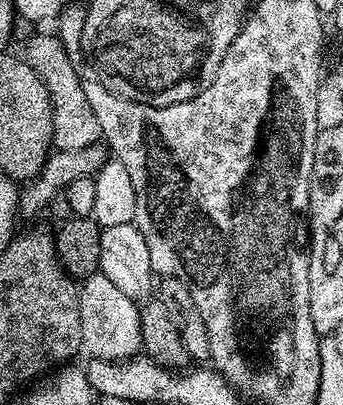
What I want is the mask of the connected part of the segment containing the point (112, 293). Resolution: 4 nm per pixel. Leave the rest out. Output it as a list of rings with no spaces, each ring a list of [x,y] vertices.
[[[100,270],[83,279],[79,289],[81,340],[87,357],[104,362],[127,361],[139,353],[142,345],[137,303],[118,290]]]

